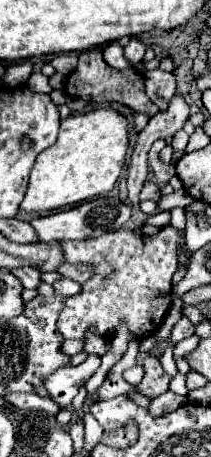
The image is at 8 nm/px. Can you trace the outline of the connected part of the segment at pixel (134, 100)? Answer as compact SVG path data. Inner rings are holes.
M91 48L91 50L85 50L85 52L79 54L77 68L65 78L65 92L69 96L83 98L83 100L95 102L95 104L99 104L99 102L119 102L123 106L129 106L137 114L147 114L149 118L155 112L159 112L159 108L145 96L143 76L135 68L127 68L127 70L111 68L101 56L101 48Z

